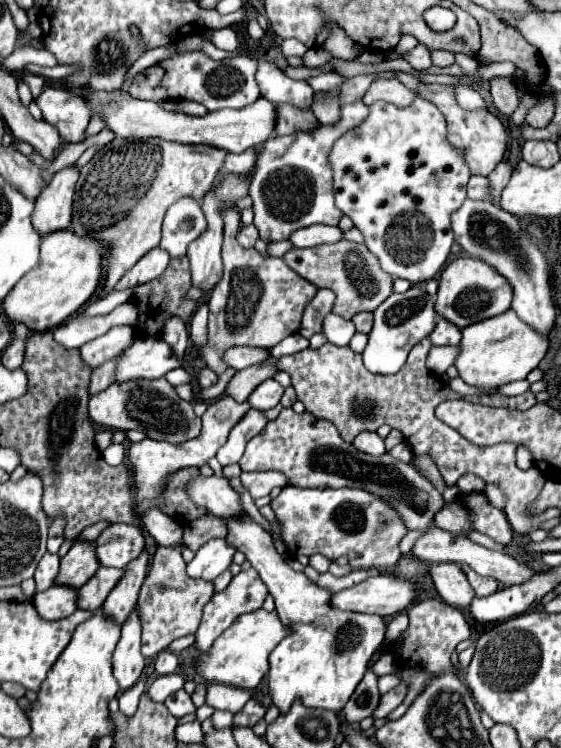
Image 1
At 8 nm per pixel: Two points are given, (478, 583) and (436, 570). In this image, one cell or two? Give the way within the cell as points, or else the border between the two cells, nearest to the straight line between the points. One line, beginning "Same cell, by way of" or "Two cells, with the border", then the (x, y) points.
Two cells, with the border (462, 566), (463, 573), (465, 573), (465, 575), (467, 576), (467, 579), (469, 580), (471, 587), (473, 587), (476, 596)

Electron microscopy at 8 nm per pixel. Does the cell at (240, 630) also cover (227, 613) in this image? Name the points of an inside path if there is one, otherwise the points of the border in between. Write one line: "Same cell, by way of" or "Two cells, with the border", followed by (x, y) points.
Two cells, with the border (200, 654), (207, 654), (211, 650), (215, 639), (225, 629), (228, 629), (233, 624), (233, 621), (237, 620), (237, 617), (262, 608)

